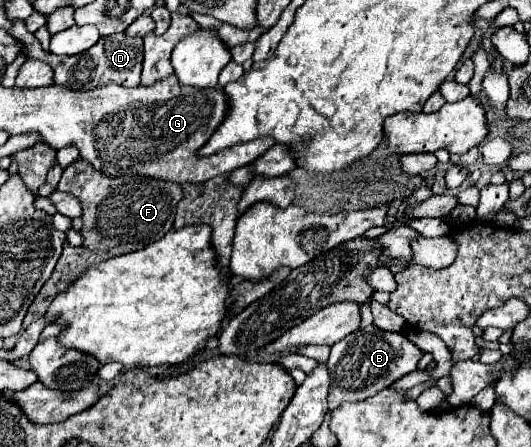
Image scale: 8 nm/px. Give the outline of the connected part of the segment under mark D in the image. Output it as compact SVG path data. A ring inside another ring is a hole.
M33 34L23 38L27 44L27 52L31 58L39 58L47 62L55 70L55 84L63 84L73 90L91 90L105 82L115 82L121 86L139 86L141 84L141 62L143 62L143 40L127 34L115 34L115 36L103 36L95 46L91 46L87 52L75 54L75 56L57 56L57 54L45 54L41 50L41 44Z

